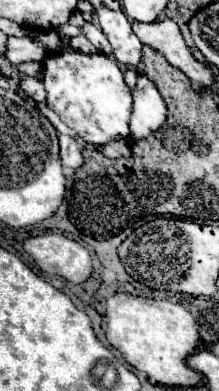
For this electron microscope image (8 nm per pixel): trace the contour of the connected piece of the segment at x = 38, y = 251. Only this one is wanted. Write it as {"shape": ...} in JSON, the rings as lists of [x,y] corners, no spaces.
{"shape":[[[59,232],[33,236],[25,240],[23,248],[37,262],[43,274],[57,274],[69,282],[81,284],[93,272],[89,250]]]}

